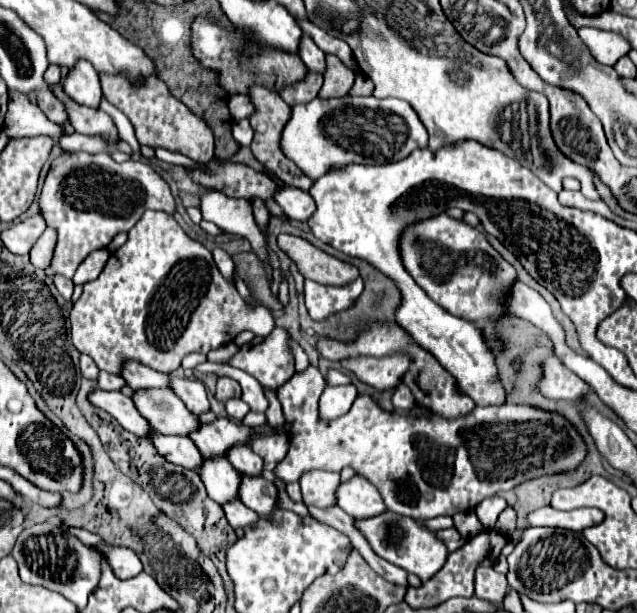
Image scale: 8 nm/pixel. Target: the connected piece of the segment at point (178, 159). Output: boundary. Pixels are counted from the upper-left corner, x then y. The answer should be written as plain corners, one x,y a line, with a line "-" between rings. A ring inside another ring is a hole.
164,148
155,149
155,156
159,160
164,161
169,164
176,164
176,165
186,166
186,167
201,168
204,171
208,172
208,170
205,168
204,164
195,162
180,153
171,152
169,150
164,149

